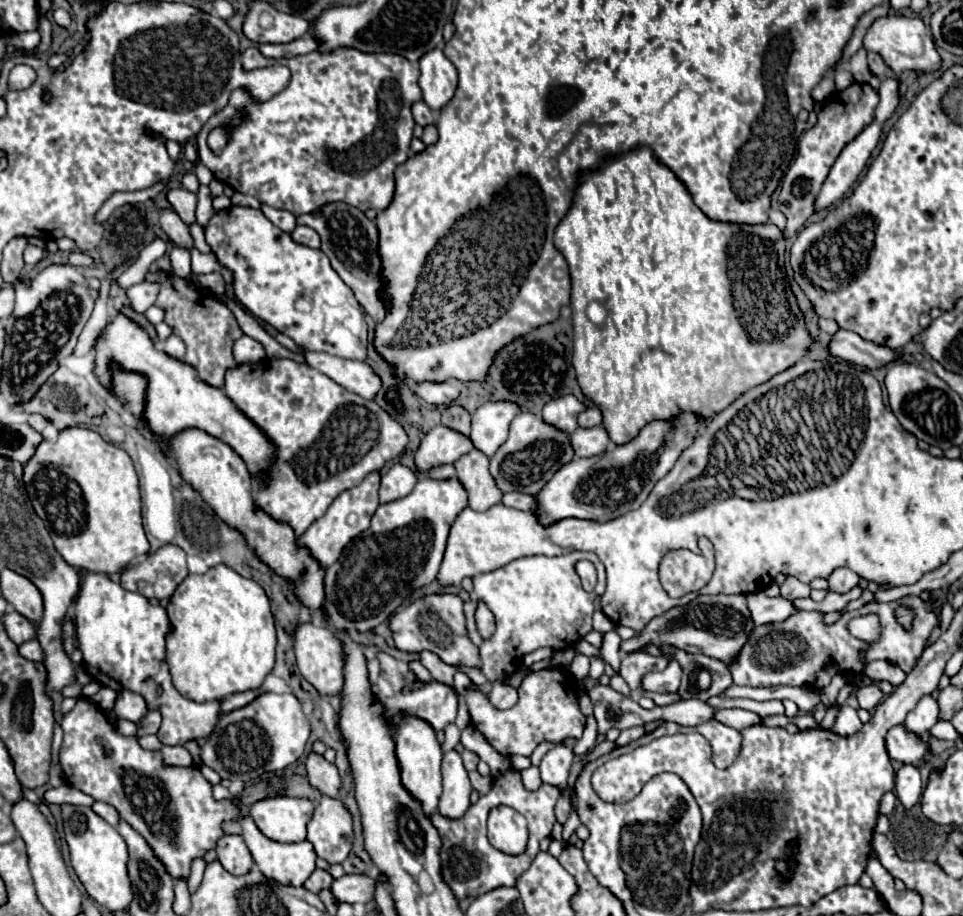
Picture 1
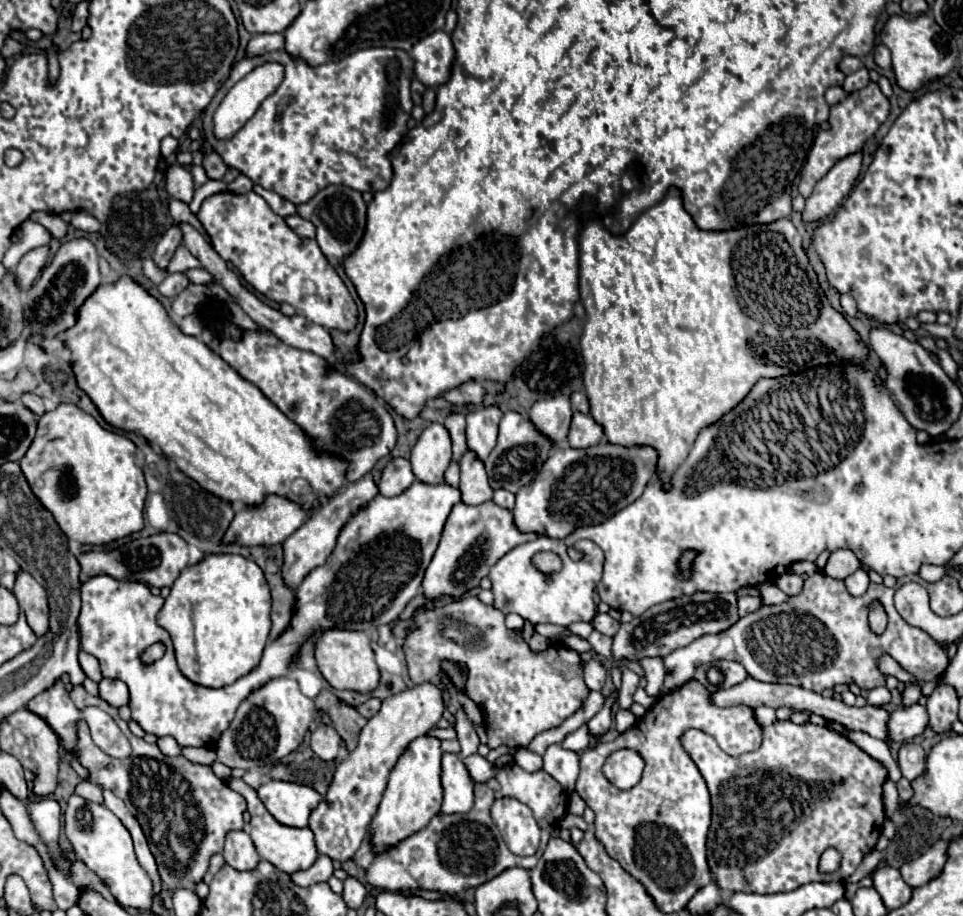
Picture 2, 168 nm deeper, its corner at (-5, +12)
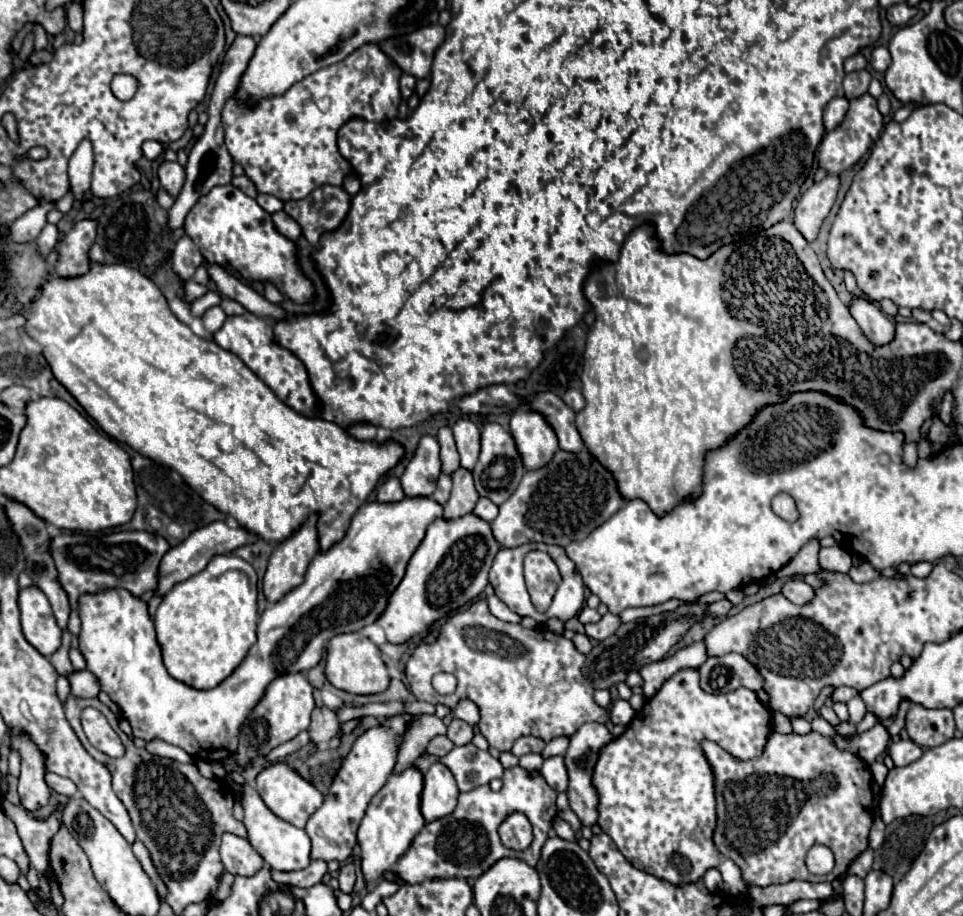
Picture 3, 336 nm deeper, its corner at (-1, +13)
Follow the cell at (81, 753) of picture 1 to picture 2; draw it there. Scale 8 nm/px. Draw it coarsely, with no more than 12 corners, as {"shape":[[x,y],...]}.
{"shape":[[107,711],[133,753],[113,759],[79,721],[77,759],[137,817],[163,887],[203,881],[245,799],[211,767],[165,757]]}

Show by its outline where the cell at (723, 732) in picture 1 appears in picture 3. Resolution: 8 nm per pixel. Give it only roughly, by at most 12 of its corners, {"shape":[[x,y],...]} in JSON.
{"shape":[[679,670],[599,750],[597,824],[673,886],[719,866],[699,742],[757,758],[771,710]]}

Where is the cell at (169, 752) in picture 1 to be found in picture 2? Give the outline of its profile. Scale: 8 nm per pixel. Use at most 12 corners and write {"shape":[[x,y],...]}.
{"shape":[[173,737],[157,739],[157,747],[163,755],[175,757],[181,747]]}

